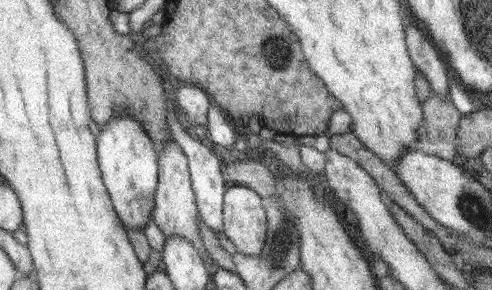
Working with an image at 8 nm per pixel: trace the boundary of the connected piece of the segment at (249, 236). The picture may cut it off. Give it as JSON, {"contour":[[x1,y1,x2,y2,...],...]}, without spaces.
{"contour":[[234,185,226,191,226,237,236,245,238,253,258,257,268,243,268,209,266,201,258,191]]}

